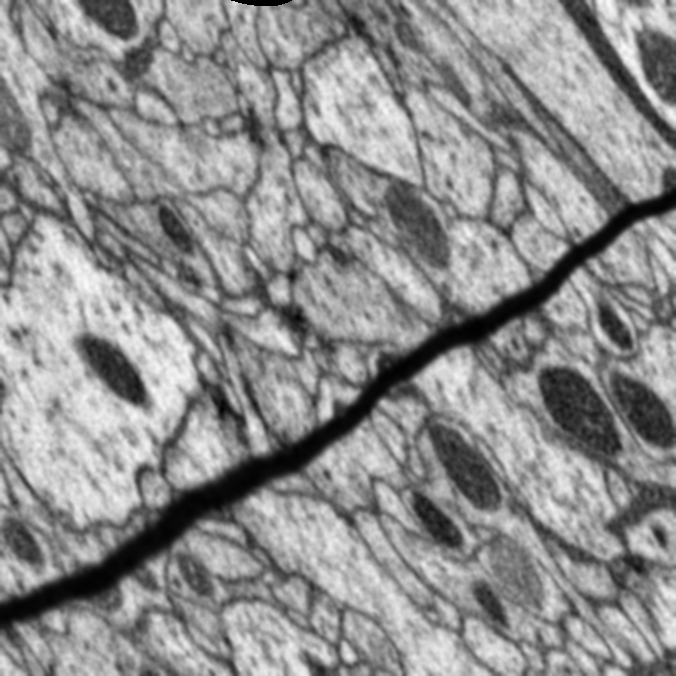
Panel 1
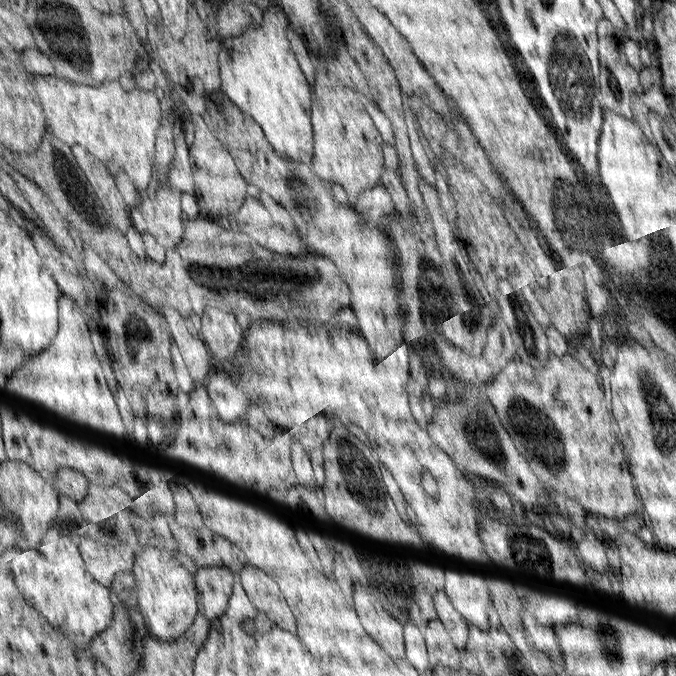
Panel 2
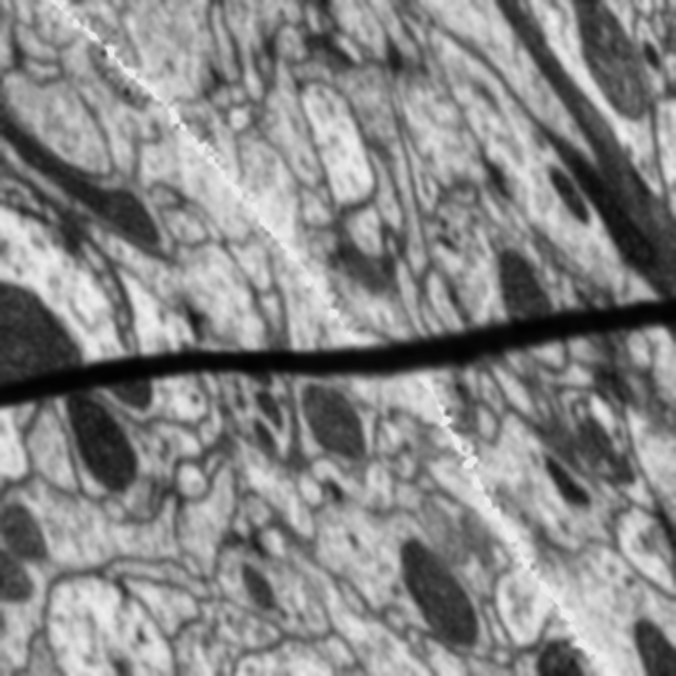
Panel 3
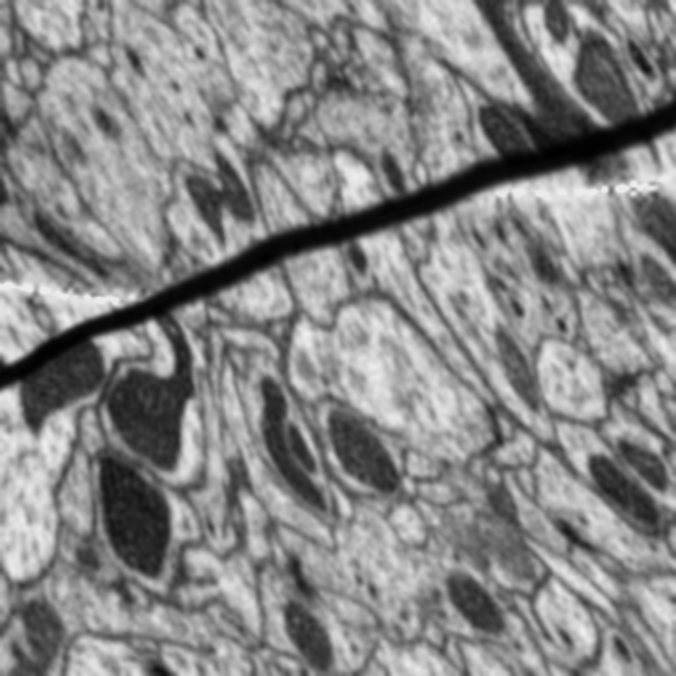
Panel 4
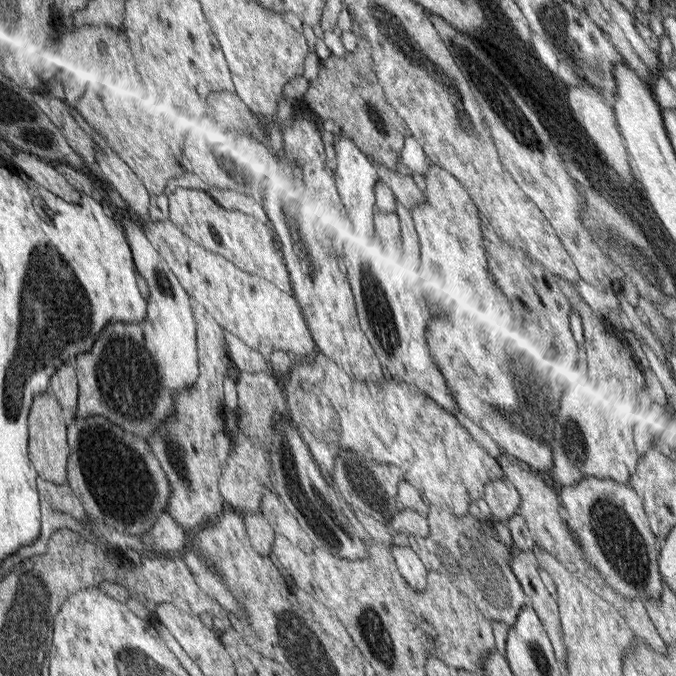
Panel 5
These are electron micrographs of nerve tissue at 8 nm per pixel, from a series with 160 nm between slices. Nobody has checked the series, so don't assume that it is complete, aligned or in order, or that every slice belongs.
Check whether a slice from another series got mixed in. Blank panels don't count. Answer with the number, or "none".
none

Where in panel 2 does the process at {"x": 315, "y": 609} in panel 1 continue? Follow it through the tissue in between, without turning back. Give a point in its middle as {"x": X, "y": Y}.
{"x": 214, "y": 587}

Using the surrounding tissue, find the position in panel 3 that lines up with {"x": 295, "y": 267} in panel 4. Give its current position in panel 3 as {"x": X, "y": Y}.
{"x": 305, "y": 330}

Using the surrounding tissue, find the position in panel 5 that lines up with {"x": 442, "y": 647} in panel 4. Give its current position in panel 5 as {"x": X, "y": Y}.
{"x": 427, "y": 670}

